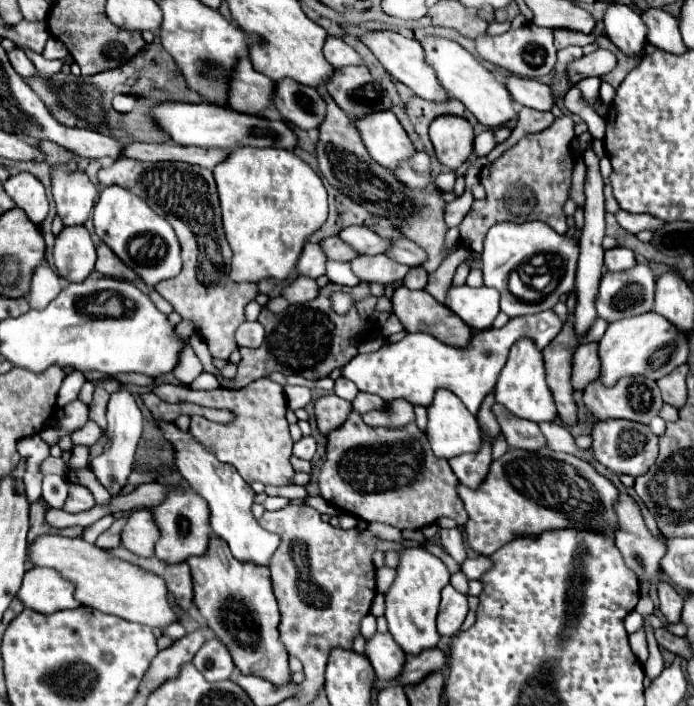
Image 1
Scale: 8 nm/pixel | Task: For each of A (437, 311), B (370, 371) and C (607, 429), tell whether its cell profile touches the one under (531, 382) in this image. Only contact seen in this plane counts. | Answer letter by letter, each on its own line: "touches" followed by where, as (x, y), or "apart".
A: apart
B: touches (509, 351)
C: apart

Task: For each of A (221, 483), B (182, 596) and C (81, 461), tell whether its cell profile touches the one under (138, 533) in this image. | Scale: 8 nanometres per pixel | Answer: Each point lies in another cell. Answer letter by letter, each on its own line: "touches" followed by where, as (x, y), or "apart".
A: apart
B: touches (135, 554)
C: apart

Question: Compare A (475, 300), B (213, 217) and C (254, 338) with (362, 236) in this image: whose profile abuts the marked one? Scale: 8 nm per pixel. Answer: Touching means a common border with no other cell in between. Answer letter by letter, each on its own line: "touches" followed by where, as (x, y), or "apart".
A: apart
B: apart
C: apart

